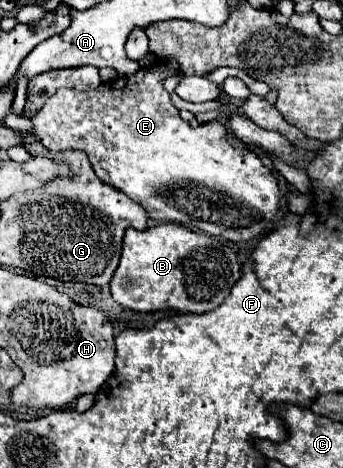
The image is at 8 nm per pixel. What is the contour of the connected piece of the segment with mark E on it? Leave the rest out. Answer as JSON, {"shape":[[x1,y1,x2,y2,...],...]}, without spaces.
{"shape":[[144,67,134,75,102,83,94,91,80,93,62,89,50,97,42,111,38,111,32,119,34,135,48,151,54,153,68,149,86,151,96,177,140,203,154,221,174,221,188,229,198,229,236,243,264,237,266,223,274,221,280,211,282,195,278,179,262,165,260,157,252,149,230,145,226,139,228,129,222,123,210,121,192,129,186,121,182,121,178,109,170,101,170,95,162,89,162,81,162,75]]}

